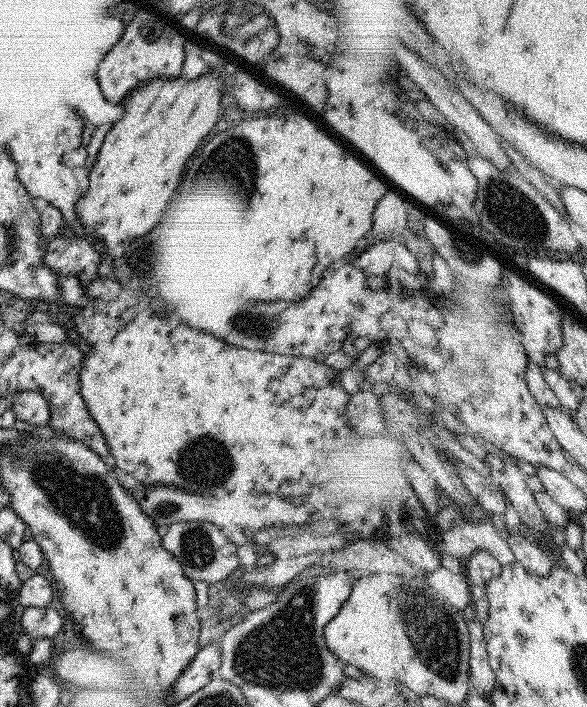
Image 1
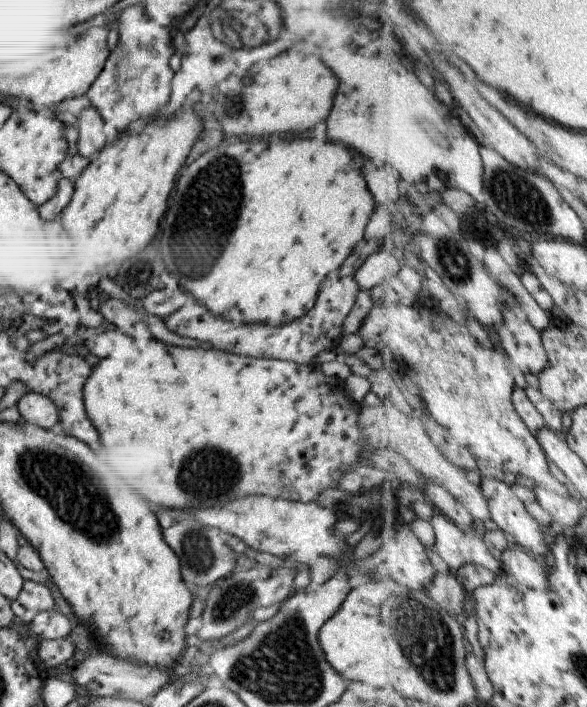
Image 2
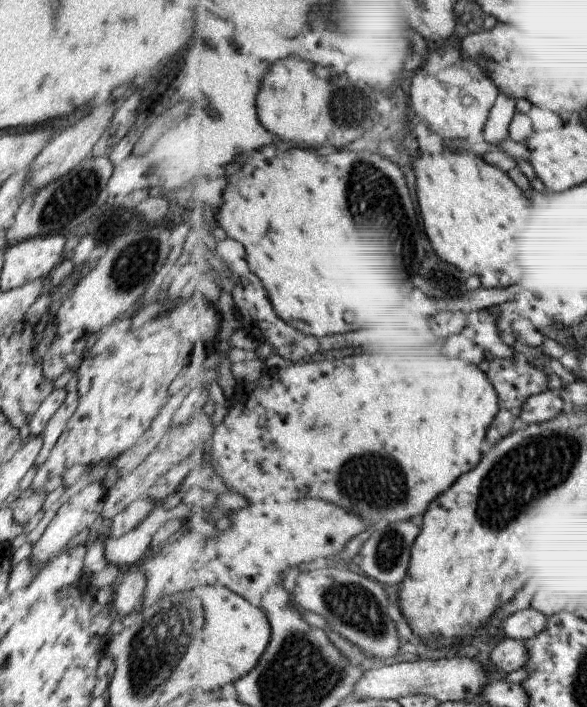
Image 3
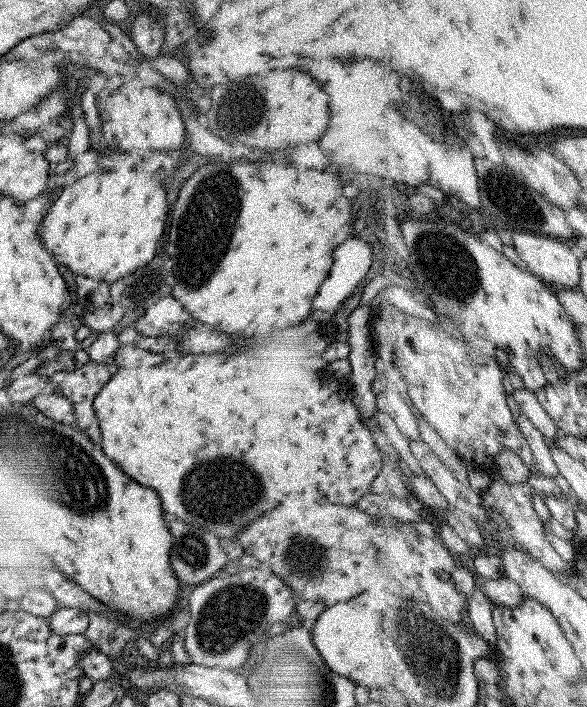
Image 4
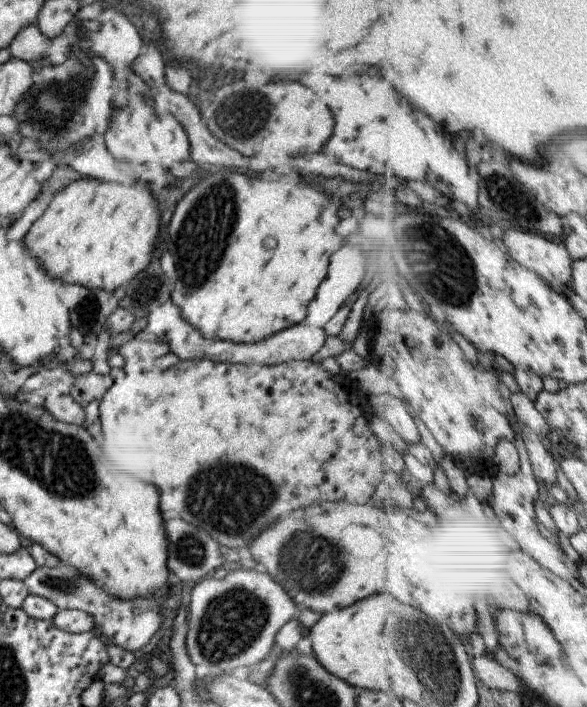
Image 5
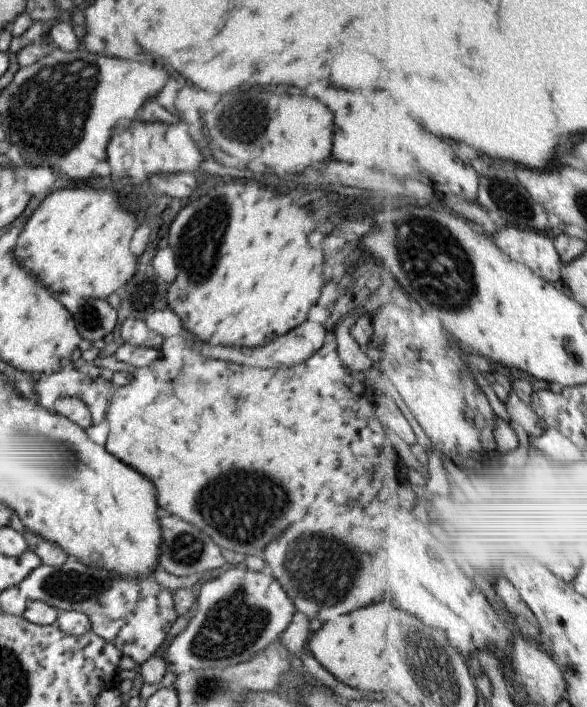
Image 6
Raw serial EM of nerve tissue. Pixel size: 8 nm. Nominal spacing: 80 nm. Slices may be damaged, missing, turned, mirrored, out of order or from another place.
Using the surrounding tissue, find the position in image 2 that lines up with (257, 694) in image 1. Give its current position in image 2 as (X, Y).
(253, 700)

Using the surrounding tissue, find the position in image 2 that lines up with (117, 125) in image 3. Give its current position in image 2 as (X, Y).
(469, 125)

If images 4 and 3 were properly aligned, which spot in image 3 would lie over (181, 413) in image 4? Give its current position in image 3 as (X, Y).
(405, 413)

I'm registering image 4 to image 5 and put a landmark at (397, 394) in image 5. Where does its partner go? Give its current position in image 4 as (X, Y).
(397, 394)

